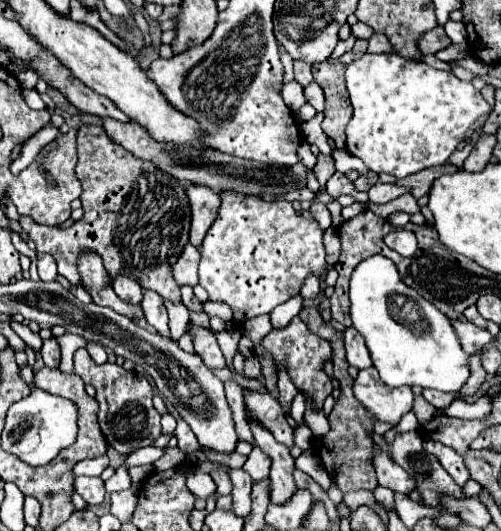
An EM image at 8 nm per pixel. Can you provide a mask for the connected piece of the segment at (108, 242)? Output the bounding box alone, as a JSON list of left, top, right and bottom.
[21,124,189,302]

